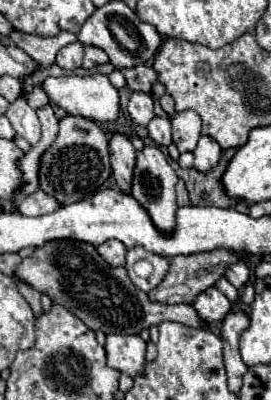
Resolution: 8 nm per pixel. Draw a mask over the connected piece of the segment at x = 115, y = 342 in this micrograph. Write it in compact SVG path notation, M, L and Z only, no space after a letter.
M109 333L105 341L107 365L135 377L145 365L145 341L139 335Z

